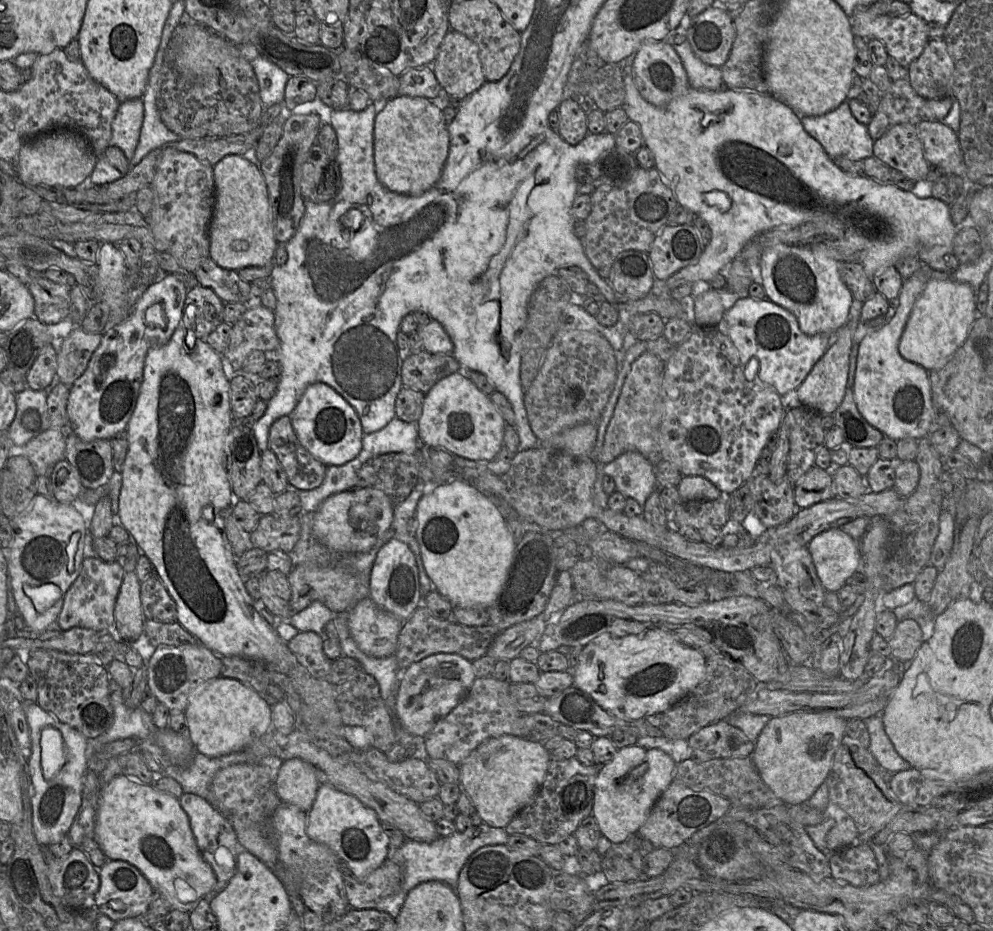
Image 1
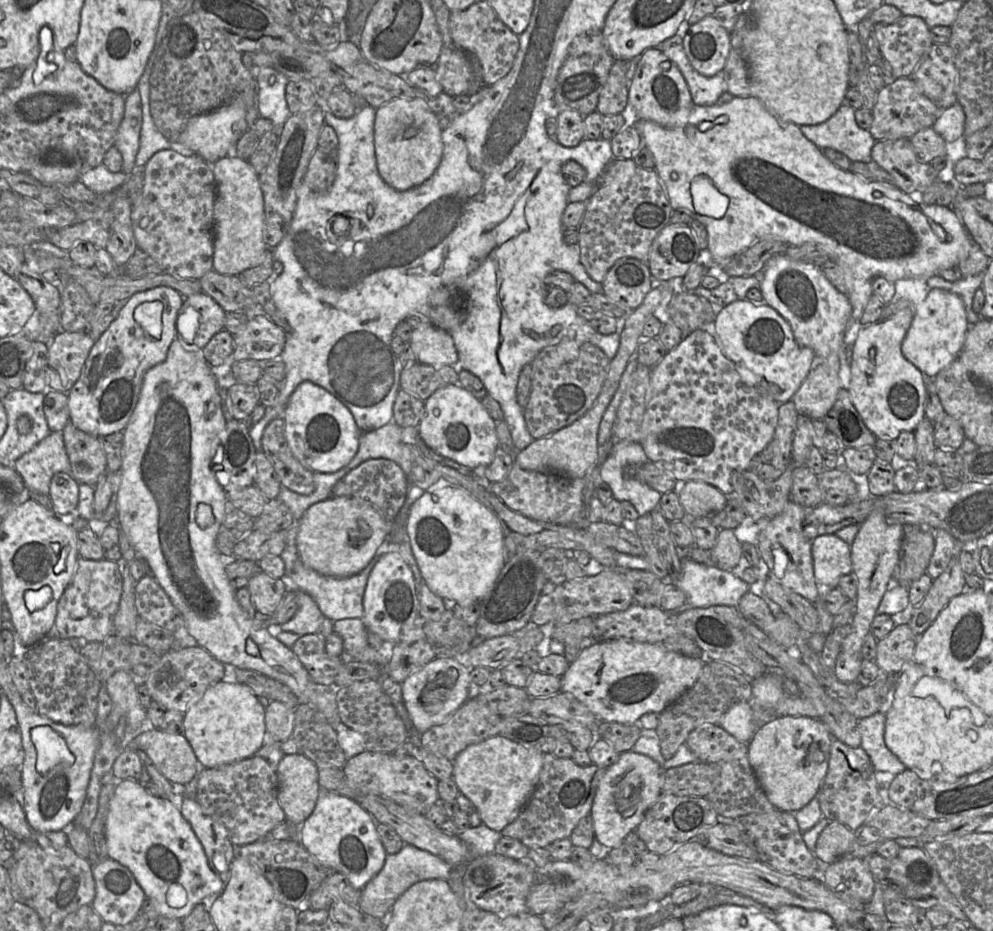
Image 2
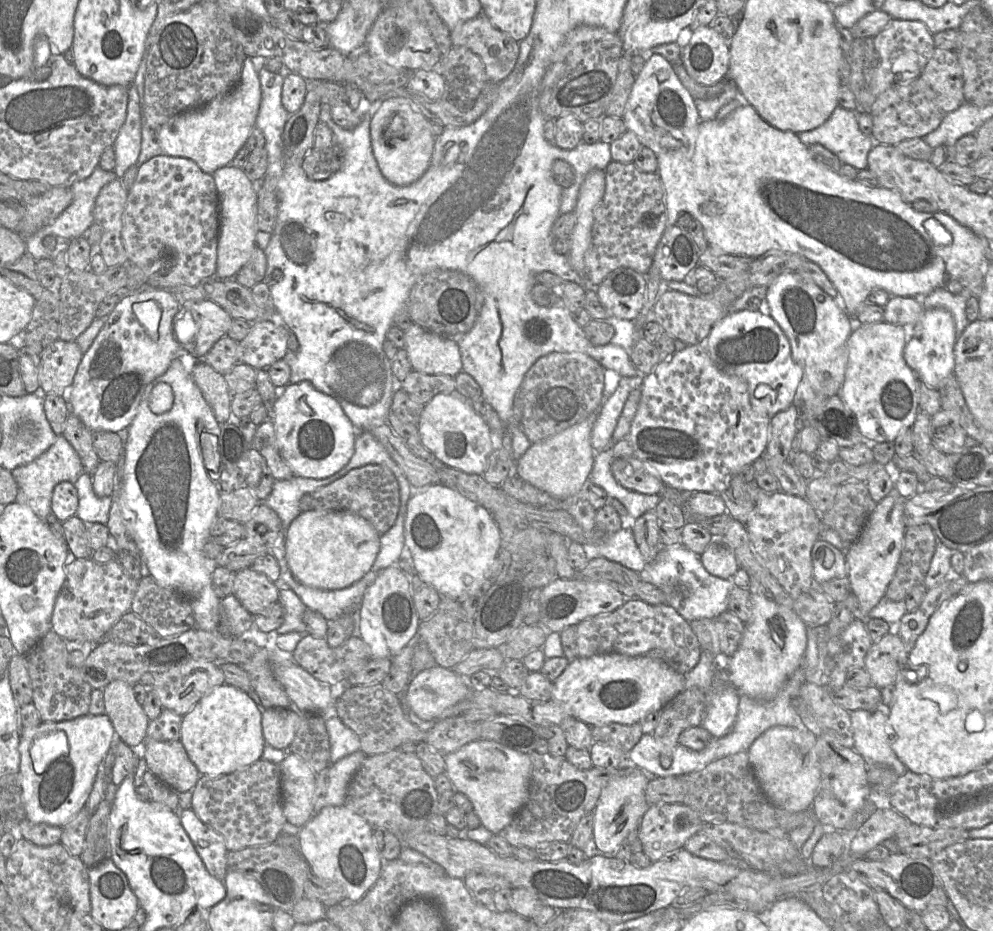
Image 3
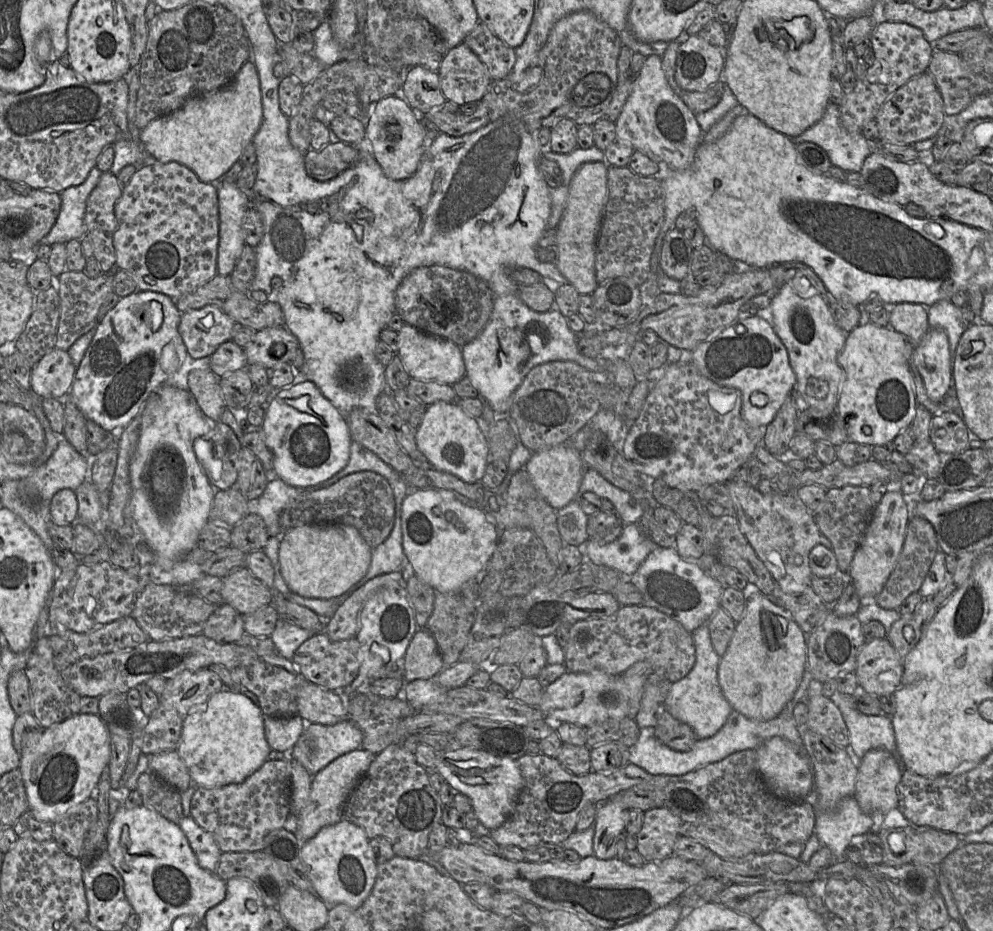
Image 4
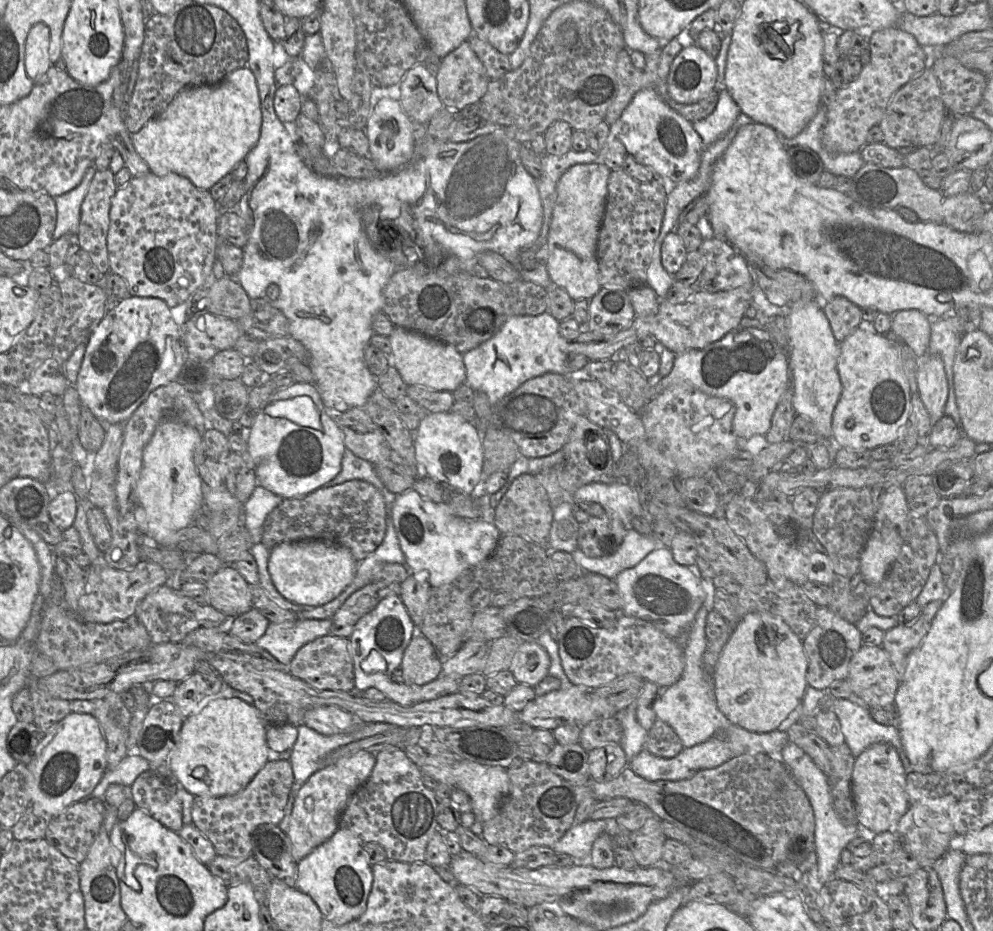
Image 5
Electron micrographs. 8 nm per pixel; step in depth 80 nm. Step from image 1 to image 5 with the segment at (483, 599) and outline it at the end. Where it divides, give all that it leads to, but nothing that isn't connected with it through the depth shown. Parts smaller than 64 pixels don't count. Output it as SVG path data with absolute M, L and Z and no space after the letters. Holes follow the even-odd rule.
M415 490L396 496L391 516L408 570L418 580L426 581L430 587L453 584L463 571L472 570L490 557L500 541L501 533L493 522L484 519L463 519L457 516L448 505L426 500Z

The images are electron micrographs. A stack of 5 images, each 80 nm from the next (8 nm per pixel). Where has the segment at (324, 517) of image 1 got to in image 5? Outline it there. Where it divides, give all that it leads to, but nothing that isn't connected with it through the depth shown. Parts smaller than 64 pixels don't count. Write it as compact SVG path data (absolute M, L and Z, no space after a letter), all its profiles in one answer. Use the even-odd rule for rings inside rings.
M323 540L283 542L270 550L268 571L278 592L300 605L320 606L336 598L353 580L357 562L351 552Z

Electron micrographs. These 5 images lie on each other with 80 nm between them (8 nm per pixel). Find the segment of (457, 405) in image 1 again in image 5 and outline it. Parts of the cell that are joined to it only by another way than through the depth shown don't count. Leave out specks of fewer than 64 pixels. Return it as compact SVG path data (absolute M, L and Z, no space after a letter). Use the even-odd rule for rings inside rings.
M451 412L428 413L421 421L414 434L415 459L426 476L452 487L470 496L479 496L480 480L483 467L483 446L480 429L474 421L467 421Z

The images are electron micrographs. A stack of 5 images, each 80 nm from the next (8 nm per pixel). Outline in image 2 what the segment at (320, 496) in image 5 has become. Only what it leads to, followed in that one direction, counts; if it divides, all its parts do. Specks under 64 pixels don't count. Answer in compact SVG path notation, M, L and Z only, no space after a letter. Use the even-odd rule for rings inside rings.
M384 458L370 459L340 479L332 489L332 497L345 496L366 502L391 524L406 500L408 488L407 475L396 462Z

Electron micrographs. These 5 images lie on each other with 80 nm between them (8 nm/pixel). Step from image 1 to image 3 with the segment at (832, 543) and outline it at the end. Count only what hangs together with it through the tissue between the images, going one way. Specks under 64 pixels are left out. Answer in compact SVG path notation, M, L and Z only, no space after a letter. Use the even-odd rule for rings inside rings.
M818 539L811 550L812 578L822 584L832 578L847 576L847 561L844 550Z

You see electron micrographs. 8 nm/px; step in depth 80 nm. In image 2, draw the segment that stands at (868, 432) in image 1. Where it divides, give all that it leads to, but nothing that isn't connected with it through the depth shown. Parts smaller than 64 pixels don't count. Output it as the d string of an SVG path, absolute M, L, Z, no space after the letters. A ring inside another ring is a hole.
M848 388L839 390L834 405L822 420L827 430L837 436L842 447L874 446L877 440L854 407Z

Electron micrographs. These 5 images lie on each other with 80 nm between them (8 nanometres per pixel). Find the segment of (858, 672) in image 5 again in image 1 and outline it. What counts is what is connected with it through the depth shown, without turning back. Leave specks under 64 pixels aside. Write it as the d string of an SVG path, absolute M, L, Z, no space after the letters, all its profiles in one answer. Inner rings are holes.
M900 621L893 635L888 639L891 658L901 663L912 661L923 642L923 631L918 622Z

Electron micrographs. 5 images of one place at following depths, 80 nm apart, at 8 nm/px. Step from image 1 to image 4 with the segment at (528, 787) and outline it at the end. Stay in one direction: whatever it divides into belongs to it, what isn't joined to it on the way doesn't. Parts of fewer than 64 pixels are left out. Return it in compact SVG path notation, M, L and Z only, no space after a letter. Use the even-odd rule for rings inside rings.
M469 747L437 753L436 772L448 782L454 792L462 793L471 800L472 811L480 824L489 830L500 827L508 819L523 785L516 760Z

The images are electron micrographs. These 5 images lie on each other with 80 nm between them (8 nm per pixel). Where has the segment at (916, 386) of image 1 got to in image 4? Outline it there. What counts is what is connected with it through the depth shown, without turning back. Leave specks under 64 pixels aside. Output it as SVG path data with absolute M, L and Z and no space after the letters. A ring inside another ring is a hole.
M872 322L858 325L847 334L845 346L839 355L842 385L837 411L845 421L849 441L878 446L893 442L903 429L911 426L918 405L910 370L911 345L909 339L890 326L880 327Z

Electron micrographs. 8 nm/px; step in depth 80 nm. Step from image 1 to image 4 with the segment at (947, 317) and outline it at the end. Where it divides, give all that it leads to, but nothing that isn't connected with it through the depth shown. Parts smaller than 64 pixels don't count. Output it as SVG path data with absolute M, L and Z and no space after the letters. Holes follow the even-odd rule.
M930 328L914 347L912 364L925 384L928 397L942 403L952 382L952 358L949 341L942 329Z

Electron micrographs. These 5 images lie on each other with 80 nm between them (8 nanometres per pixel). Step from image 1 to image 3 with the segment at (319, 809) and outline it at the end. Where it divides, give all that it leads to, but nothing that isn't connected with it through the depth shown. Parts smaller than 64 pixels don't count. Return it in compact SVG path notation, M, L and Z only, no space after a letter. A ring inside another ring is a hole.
M343 804L322 808L300 828L298 840L313 874L342 885L345 899L356 903L377 881L383 863L374 845L373 832L364 818Z

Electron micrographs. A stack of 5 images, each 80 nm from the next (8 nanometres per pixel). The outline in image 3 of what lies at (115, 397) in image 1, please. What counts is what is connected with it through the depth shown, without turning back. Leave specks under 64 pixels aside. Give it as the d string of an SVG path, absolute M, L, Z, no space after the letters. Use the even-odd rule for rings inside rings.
M142 289L122 297L108 314L106 322L83 355L74 382L67 393L70 412L91 431L118 433L127 430L135 418L148 386L163 375L172 361L187 351L174 334L174 320L180 303L165 289Z

